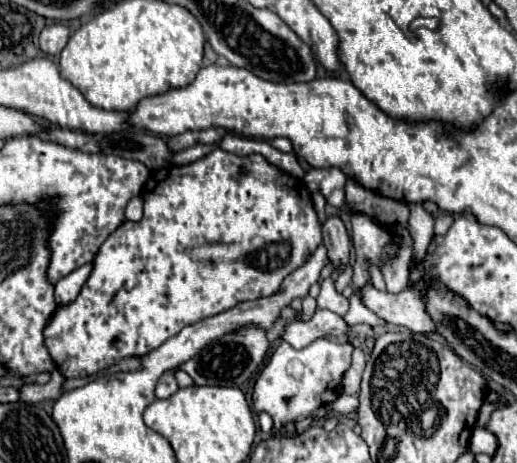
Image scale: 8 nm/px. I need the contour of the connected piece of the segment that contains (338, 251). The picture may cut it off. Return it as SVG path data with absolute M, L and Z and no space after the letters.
M329 217L323 225L323 245L327 247L329 263L343 271L349 263L349 235L339 217Z

